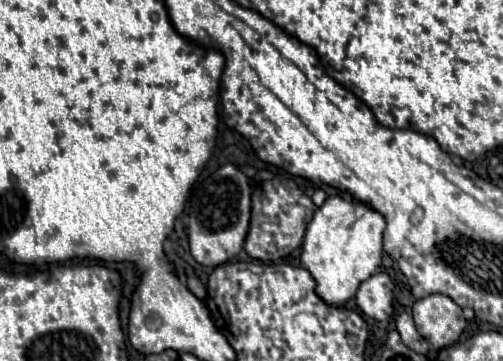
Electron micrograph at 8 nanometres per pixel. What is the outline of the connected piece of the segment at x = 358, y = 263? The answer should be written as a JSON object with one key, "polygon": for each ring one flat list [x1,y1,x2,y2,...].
{"polygon":[[329,197,315,211,301,247,301,263,315,279,315,291,327,305,343,307,357,293,359,285,379,269,383,229,383,215,365,203,349,201,347,197]]}

